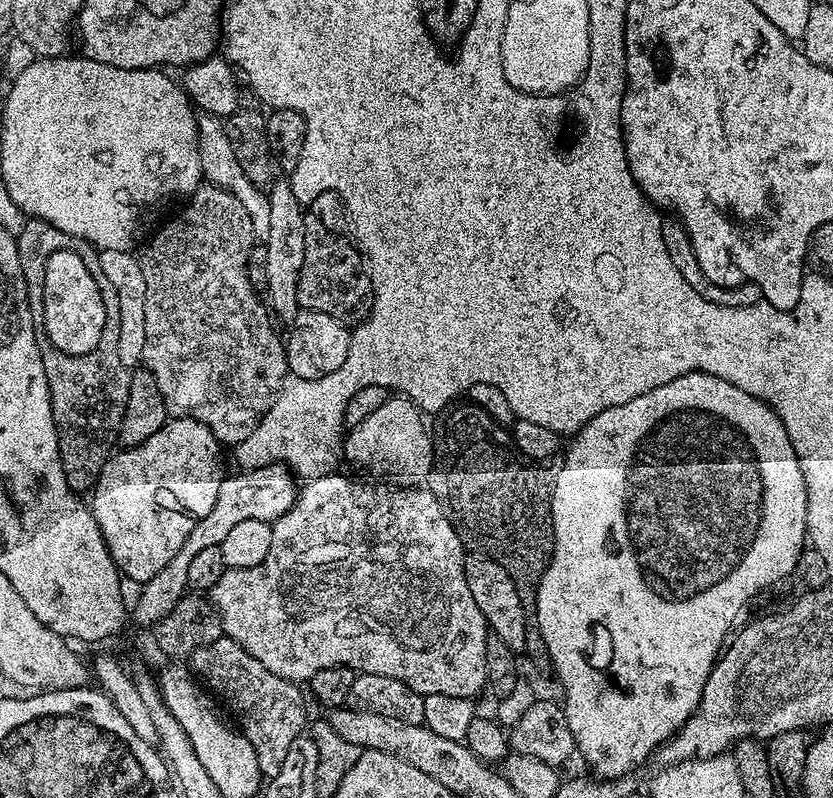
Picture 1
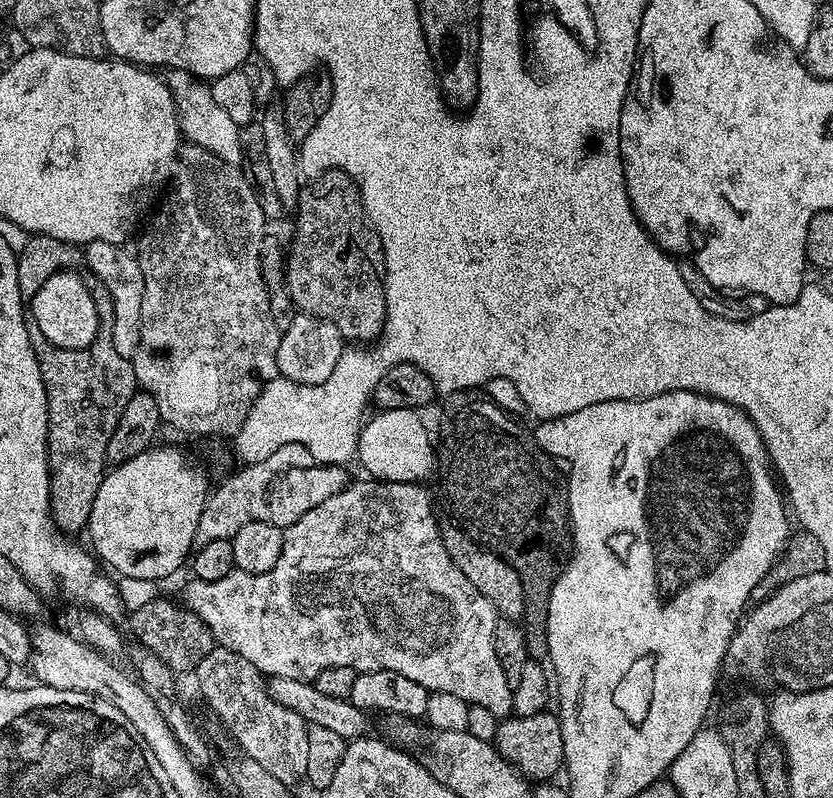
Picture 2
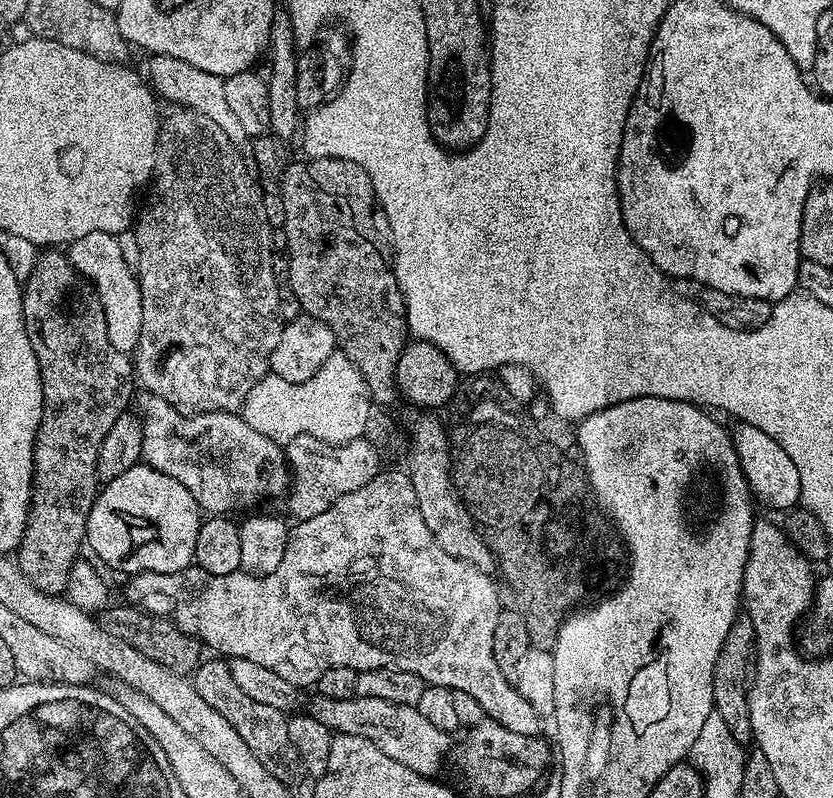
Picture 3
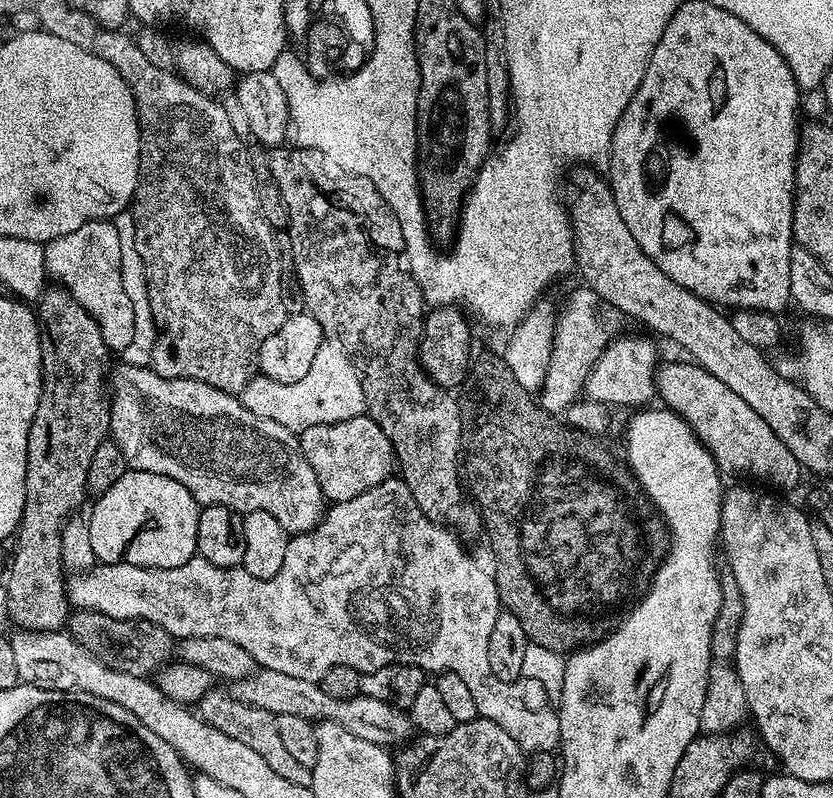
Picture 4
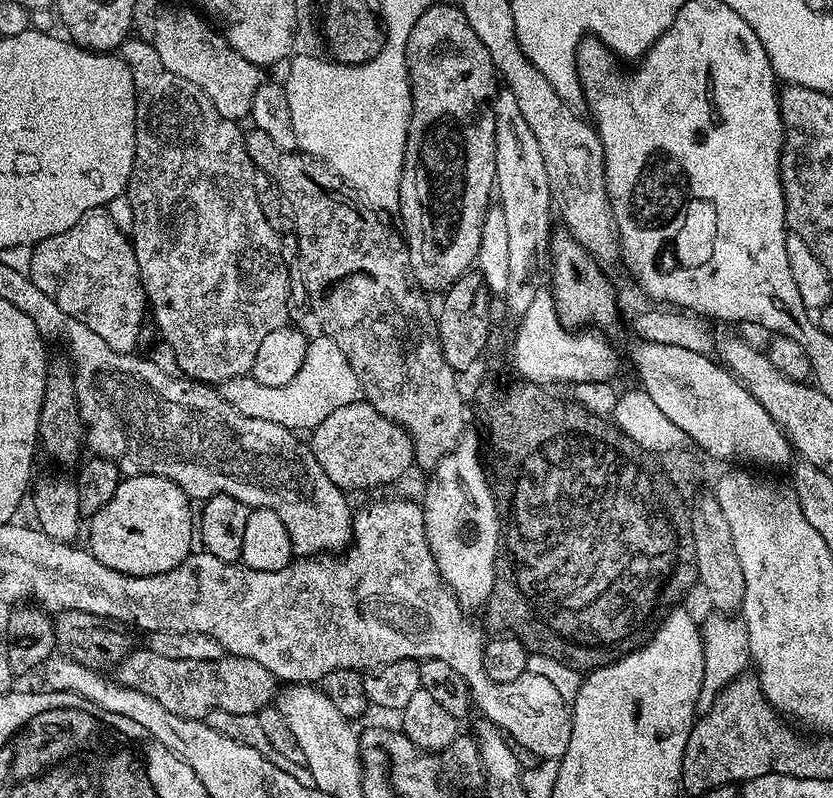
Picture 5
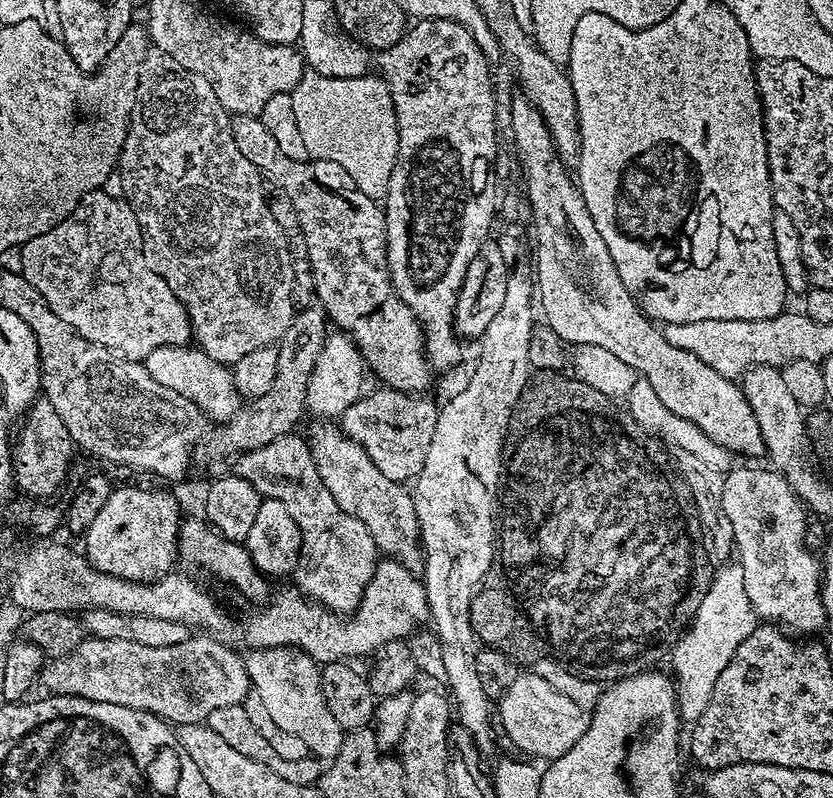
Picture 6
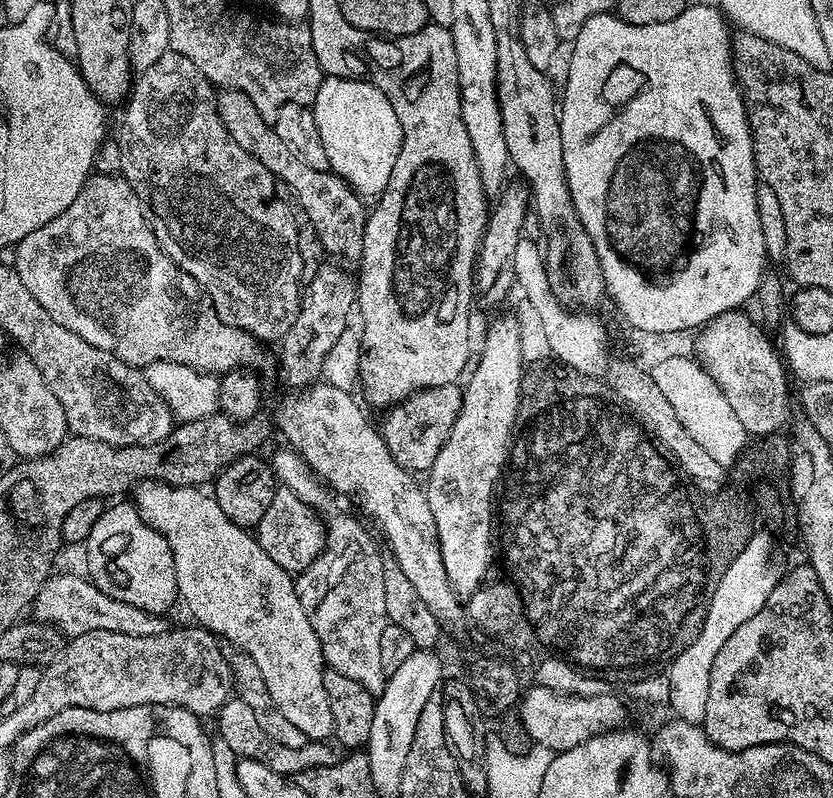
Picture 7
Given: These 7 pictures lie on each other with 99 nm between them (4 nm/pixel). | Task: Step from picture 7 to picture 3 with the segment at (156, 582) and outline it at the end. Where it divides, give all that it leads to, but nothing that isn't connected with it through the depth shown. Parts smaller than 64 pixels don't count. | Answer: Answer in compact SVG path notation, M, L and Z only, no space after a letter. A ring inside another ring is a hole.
M141 462L97 491L86 538L106 566L118 572L174 574L193 563L201 523L202 509L194 494Z

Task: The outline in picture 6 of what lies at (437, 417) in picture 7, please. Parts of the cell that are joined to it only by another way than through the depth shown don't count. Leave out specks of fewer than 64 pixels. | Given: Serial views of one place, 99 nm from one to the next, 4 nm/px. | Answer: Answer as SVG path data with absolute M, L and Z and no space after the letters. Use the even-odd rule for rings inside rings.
M383 386L377 389L353 402L339 417L339 427L349 440L358 442L362 450L366 450L374 466L378 466L386 478L397 482L415 481L422 466L426 466L426 450L430 450L434 438L438 404L428 394L398 392Z

